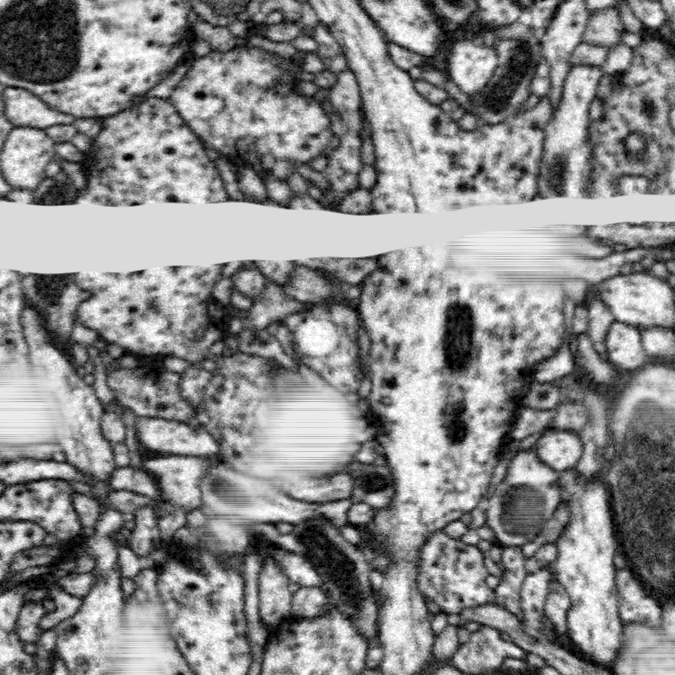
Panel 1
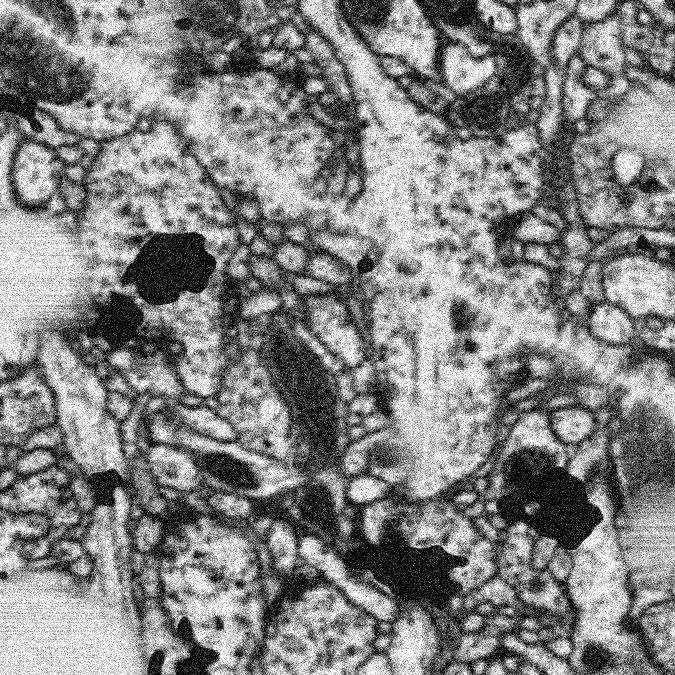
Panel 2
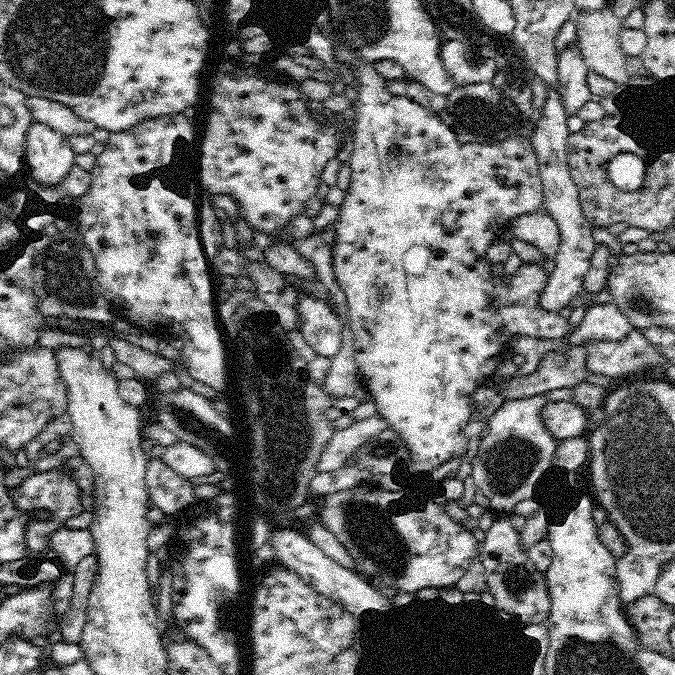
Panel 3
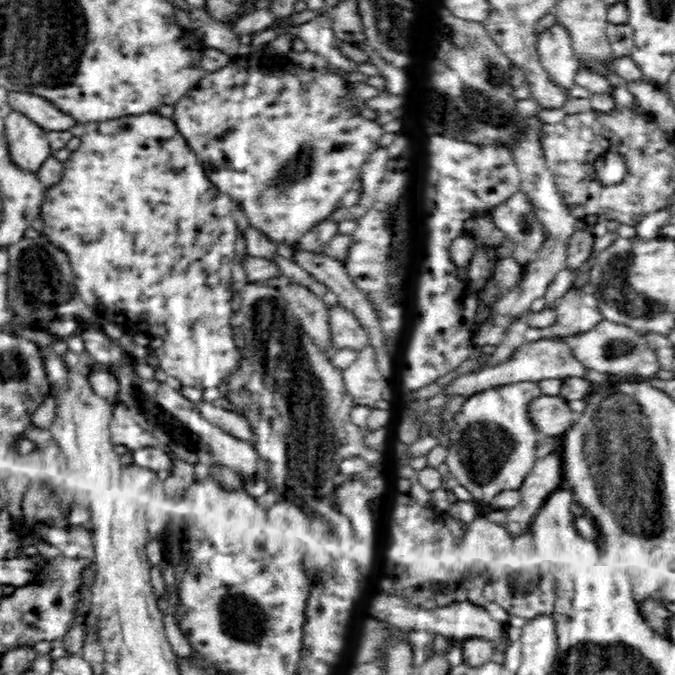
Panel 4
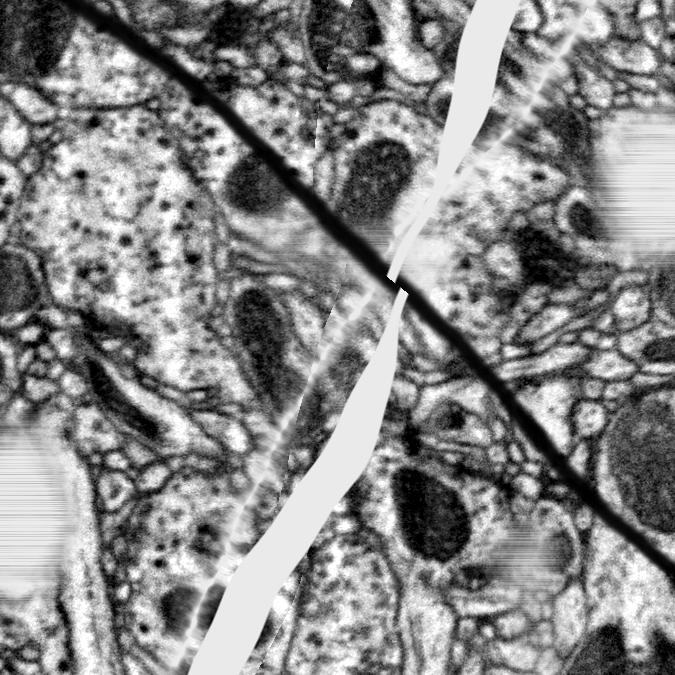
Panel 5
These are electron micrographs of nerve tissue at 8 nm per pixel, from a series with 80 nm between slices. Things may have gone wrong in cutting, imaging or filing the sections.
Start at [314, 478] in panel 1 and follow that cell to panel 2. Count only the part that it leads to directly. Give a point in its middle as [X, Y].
[354, 462]

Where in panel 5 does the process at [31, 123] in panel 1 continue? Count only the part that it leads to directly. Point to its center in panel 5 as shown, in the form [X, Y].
[32, 105]

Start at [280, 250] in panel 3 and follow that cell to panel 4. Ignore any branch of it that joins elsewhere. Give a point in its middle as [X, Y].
[328, 271]

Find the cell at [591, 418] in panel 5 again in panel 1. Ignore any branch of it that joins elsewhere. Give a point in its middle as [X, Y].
[563, 451]

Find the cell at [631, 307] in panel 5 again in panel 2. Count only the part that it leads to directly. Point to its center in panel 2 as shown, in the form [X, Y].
[609, 323]

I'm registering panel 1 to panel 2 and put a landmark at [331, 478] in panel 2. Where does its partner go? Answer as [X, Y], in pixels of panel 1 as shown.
[324, 499]

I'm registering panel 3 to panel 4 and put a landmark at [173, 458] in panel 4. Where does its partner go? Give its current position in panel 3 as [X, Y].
[201, 458]

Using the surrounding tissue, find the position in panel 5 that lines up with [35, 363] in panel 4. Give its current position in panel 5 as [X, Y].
[8, 368]

